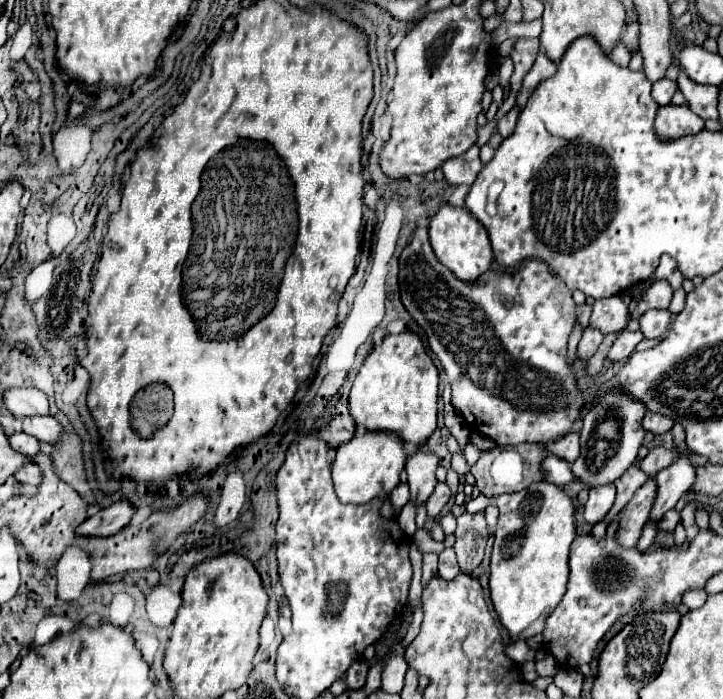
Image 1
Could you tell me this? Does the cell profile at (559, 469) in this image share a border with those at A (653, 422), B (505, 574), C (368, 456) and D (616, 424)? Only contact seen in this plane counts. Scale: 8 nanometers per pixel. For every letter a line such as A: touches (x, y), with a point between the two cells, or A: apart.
A: apart
B: touches (552, 483)
C: apart
D: touches (572, 471)

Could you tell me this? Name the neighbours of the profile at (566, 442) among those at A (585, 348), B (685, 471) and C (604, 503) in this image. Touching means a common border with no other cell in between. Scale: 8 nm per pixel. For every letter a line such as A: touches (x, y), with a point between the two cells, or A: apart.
A: apart
B: apart
C: apart

